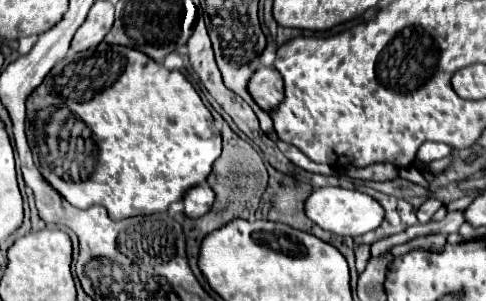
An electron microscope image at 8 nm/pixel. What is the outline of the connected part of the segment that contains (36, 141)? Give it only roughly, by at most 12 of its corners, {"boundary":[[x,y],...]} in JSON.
{"boundary":[[73,53],[27,97],[33,161],[113,221],[167,211],[221,133],[183,73]]}

